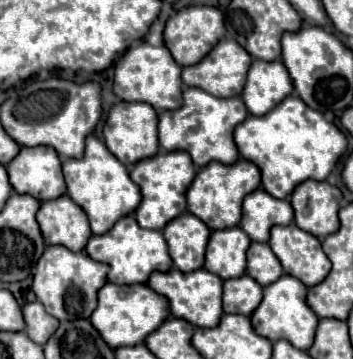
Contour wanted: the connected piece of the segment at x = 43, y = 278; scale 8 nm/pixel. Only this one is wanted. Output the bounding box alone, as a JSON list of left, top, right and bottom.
[32,245,108,321]

